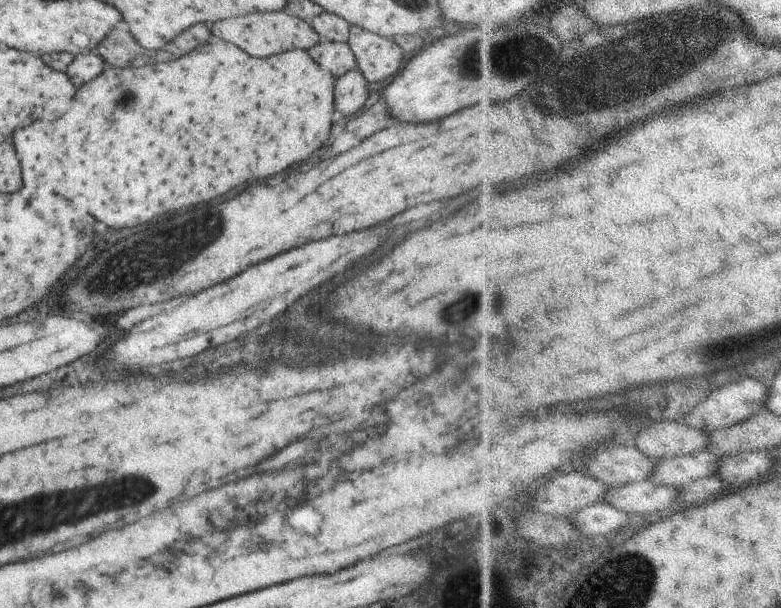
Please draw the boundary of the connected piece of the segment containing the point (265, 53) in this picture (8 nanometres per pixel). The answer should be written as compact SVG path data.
M256 12L256 14L248 14L240 18L220 20L212 26L212 34L226 42L236 44L244 52L258 58L268 58L268 56L288 52L288 50L308 50L320 42L318 34L304 20L294 18L286 12L262 12L262 14Z

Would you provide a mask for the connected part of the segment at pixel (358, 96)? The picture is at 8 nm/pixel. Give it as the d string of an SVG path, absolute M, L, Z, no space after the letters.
M358 68L336 78L333 90L336 110L344 116L356 114L368 102L367 80Z

